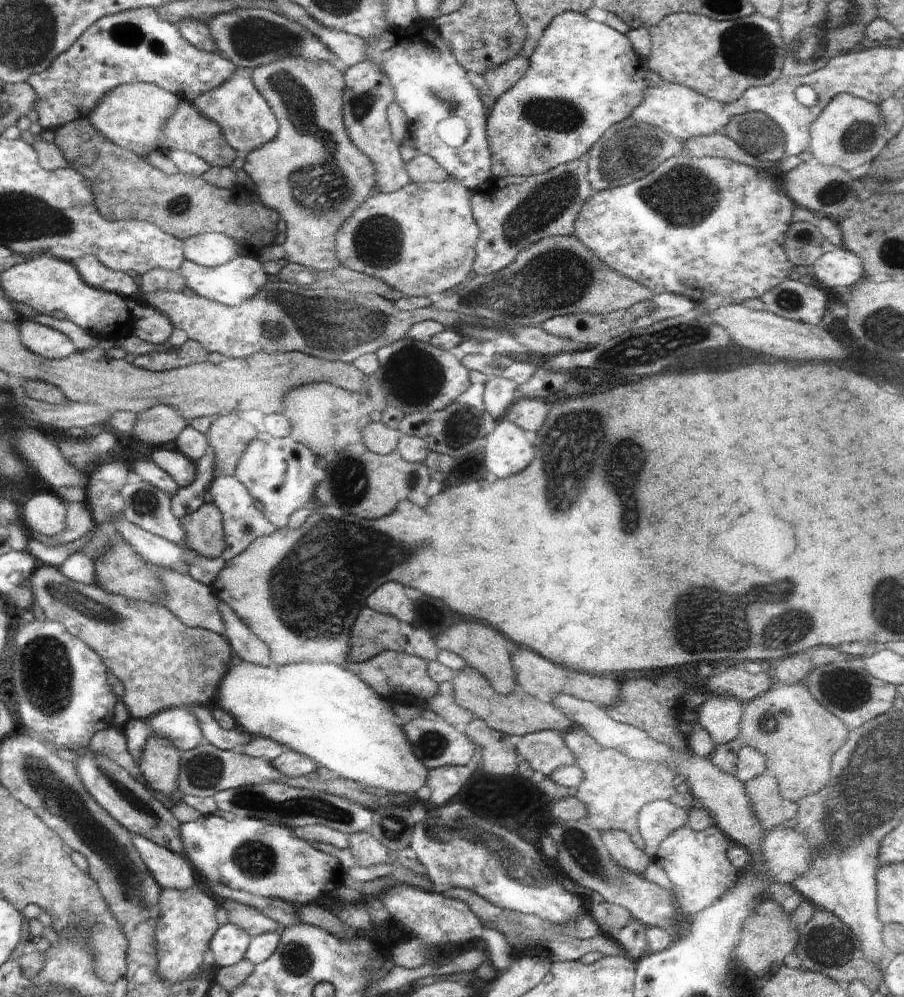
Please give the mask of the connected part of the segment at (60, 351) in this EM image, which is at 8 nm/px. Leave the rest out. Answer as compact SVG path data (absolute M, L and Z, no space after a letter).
M22 320L18 325L23 345L34 354L49 359L61 359L78 352L75 343L63 331L36 321Z

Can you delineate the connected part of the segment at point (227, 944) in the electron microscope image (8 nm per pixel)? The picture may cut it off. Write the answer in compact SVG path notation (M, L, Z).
M226 923L219 926L209 944L216 966L235 965L244 959L250 941L249 934L235 924Z

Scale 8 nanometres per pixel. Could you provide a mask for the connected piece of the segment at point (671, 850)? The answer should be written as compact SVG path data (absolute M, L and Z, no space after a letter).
M714 824L699 831L684 825L660 844L656 860L662 864L664 874L668 874L668 882L672 882L672 890L676 890L676 898L684 914L696 914L698 910L704 910L704 906L710 906L734 886L738 872L727 857L732 844L732 840Z

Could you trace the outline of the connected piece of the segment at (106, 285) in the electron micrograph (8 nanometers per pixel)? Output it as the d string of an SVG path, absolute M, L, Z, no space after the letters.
M84 256L84 258L76 258L76 264L72 262L84 278L84 282L88 282L93 287L99 287L108 292L120 294L121 297L129 298L133 301L139 301L142 292L139 286L134 284L133 276L122 271L108 270L106 266L102 266L96 256Z

